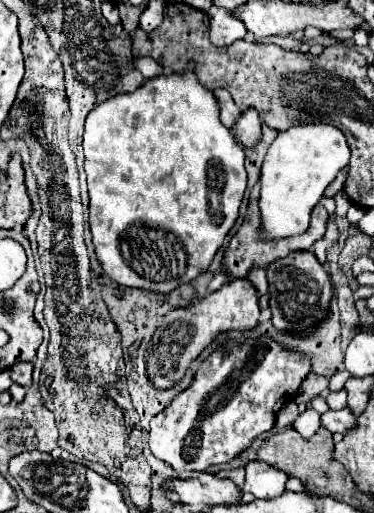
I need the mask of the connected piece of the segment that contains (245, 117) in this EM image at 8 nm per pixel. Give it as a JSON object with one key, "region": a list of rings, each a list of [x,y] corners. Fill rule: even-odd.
{"region":[[[247,109],[241,113],[241,119],[235,125],[235,139],[243,147],[255,147],[261,139],[261,119],[255,109]]]}

